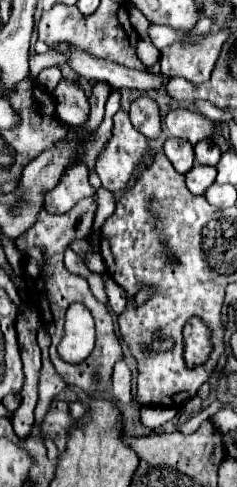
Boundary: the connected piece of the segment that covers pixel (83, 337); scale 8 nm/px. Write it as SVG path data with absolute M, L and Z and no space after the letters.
M80 303L70 305L66 311L64 336L58 345L60 357L70 364L78 364L88 358L94 348L94 320L86 306Z

